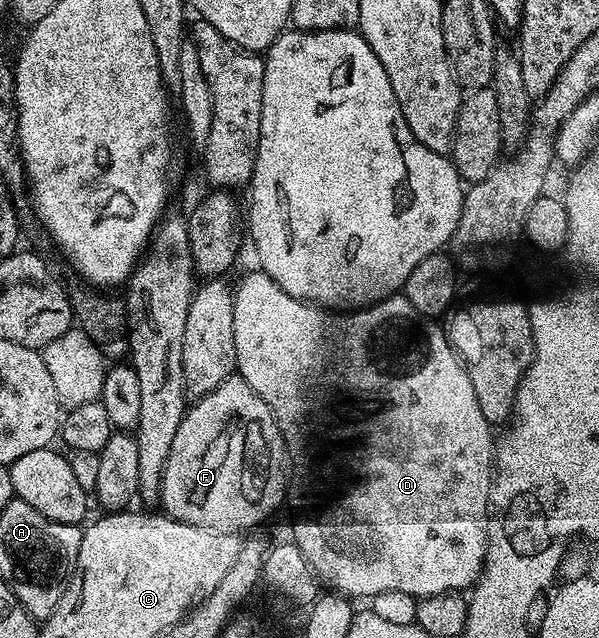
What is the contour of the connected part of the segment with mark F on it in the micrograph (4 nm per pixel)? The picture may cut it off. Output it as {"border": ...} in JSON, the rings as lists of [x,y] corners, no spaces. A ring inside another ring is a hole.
{"border":[[[239,374],[230,375],[214,391],[203,396],[201,400],[195,401],[185,411],[182,422],[178,426],[178,434],[174,434],[174,443],[170,445],[170,458],[166,458],[166,466],[160,483],[159,503],[161,505],[164,504],[163,511],[171,516],[172,519],[181,520],[190,526],[206,526],[210,530],[218,530],[219,532],[244,534],[247,528],[252,528],[255,524],[262,523],[279,506],[280,499],[283,496],[285,499],[286,449],[284,437],[281,436],[280,428],[276,425],[276,419],[273,418],[272,412],[266,406],[266,402],[262,402],[262,398],[258,398],[258,394],[254,394],[254,390],[250,390],[248,383]]]}

